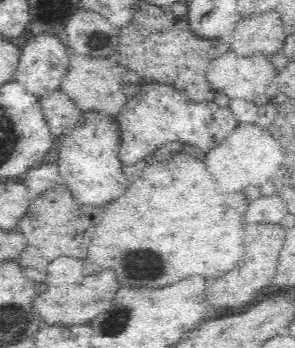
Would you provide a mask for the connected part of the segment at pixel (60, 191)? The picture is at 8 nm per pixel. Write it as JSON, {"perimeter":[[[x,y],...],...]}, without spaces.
{"perimeter":[[[57,186],[37,198],[30,199],[29,210],[23,219],[19,220],[17,226],[17,230],[23,232],[24,237],[27,238],[27,248],[21,256],[23,276],[31,282],[45,282],[47,266],[59,256],[85,258],[87,244],[91,242],[101,216],[103,216],[101,208],[77,204],[73,196],[69,196],[69,190],[65,186]]]}

